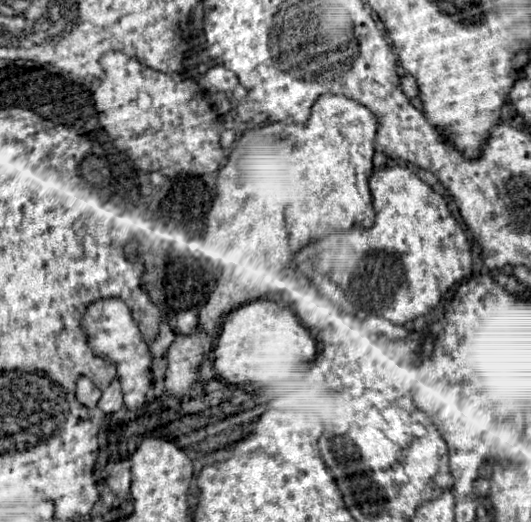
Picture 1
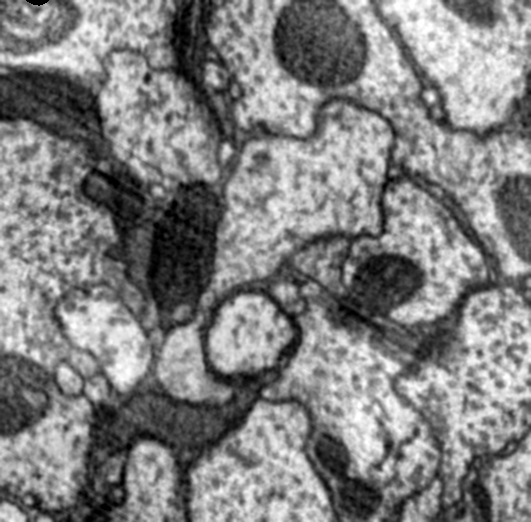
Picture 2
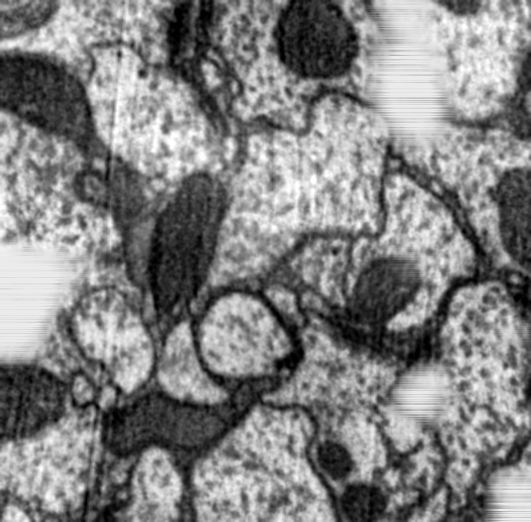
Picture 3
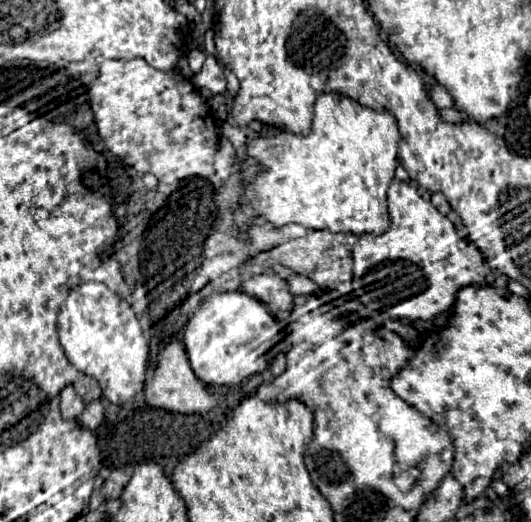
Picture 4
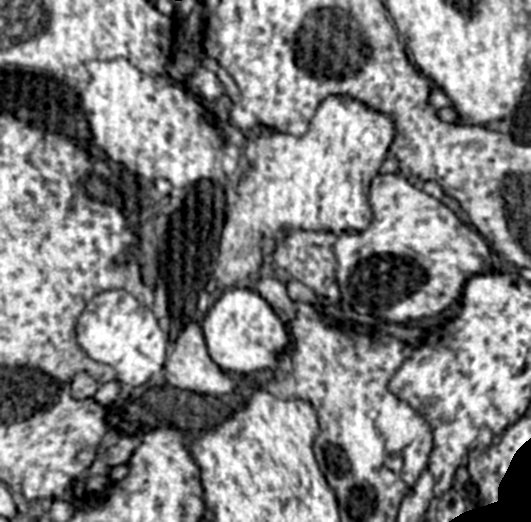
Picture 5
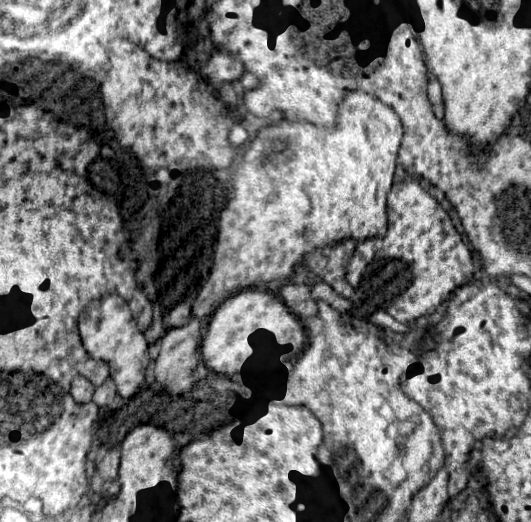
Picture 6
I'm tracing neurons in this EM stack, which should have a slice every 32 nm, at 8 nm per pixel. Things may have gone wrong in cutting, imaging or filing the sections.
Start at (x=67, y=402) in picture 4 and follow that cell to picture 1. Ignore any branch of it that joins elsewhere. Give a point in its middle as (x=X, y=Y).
(x=88, y=393)

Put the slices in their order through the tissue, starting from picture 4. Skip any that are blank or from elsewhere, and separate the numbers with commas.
4, 5, 3, 2, 6, 1

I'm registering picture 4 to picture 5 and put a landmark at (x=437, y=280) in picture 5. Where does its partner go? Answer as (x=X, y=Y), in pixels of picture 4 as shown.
(x=434, y=288)

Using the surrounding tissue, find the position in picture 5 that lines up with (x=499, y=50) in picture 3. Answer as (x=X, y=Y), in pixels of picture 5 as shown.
(x=506, y=58)

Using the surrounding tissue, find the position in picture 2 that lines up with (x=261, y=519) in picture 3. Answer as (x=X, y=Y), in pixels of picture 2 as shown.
(x=258, y=517)

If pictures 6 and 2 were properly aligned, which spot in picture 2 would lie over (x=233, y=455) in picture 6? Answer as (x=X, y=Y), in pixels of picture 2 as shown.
(x=237, y=470)

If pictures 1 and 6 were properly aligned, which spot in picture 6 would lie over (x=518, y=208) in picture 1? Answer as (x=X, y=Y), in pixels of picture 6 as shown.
(x=518, y=222)

